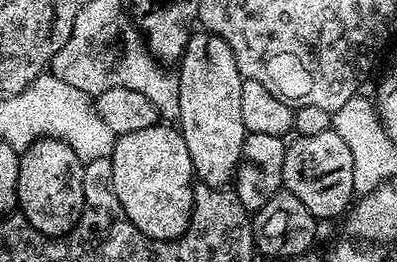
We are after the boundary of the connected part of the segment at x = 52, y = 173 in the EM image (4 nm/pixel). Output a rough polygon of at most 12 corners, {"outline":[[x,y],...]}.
{"outline":[[59,139],[18,157],[18,205],[43,237],[84,205],[80,160]]}

